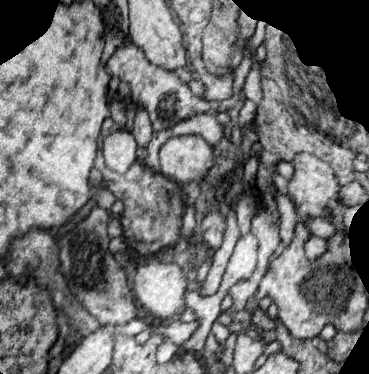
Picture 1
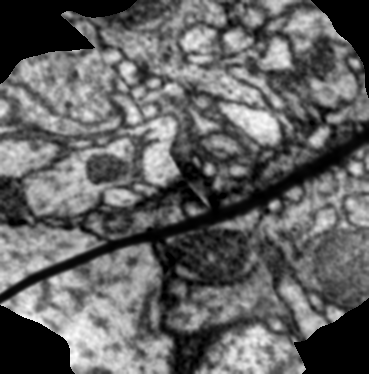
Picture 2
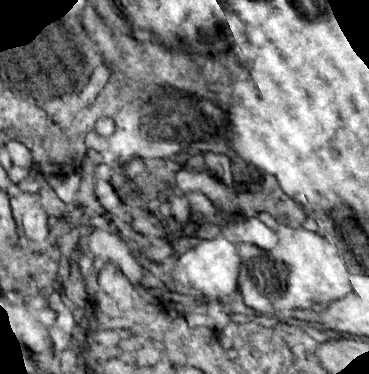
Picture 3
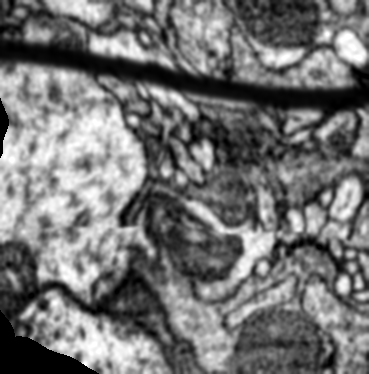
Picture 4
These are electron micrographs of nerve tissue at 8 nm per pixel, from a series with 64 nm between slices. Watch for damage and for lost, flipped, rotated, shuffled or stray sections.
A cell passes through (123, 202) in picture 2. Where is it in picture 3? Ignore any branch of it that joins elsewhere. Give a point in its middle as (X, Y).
(248, 229)

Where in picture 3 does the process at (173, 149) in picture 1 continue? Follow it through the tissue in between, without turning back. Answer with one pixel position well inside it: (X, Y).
(211, 267)

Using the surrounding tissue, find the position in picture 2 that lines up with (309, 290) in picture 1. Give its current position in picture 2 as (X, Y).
(315, 74)

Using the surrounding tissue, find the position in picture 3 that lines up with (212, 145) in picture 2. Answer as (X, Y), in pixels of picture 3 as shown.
(157, 232)

